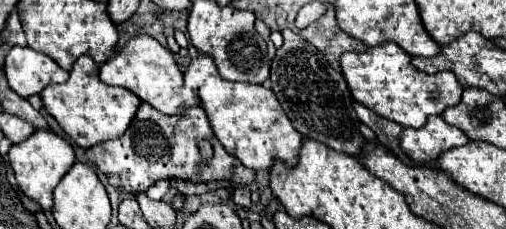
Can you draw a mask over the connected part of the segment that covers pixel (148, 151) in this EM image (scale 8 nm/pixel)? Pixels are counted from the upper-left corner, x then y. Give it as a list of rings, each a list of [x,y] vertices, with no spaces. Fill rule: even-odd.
[[[141,103],[135,119],[131,121],[129,129],[121,137],[89,147],[85,149],[85,155],[107,177],[117,175],[121,179],[119,191],[133,193],[133,195],[145,193],[159,179],[187,179],[191,183],[209,183],[209,181],[227,179],[239,185],[249,185],[255,179],[253,169],[247,169],[235,155],[229,155],[221,147],[201,107],[189,107],[185,115],[163,115],[155,107]],[[203,139],[213,145],[215,153],[211,163],[201,173],[197,173],[199,141]]]

